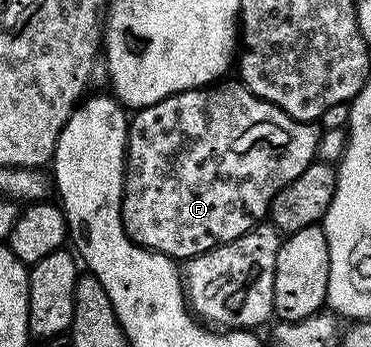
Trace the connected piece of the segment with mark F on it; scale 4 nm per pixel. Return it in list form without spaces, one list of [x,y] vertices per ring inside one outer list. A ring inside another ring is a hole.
[[[218,82],[213,86],[207,86],[204,88],[189,88],[188,90],[184,90],[183,92],[177,92],[176,94],[172,94],[168,98],[164,98],[160,102],[156,102],[152,106],[148,106],[147,108],[139,108],[137,111],[133,113],[132,119],[128,124],[128,131],[126,133],[126,179],[124,181],[124,187],[122,189],[122,225],[124,226],[124,230],[128,234],[128,238],[134,243],[139,244],[142,248],[148,248],[152,252],[159,252],[160,254],[164,254],[165,256],[173,258],[178,262],[185,262],[187,260],[192,259],[193,256],[199,256],[200,254],[204,254],[208,250],[212,250],[216,246],[220,246],[221,244],[227,244],[228,242],[232,242],[236,238],[240,238],[244,234],[248,234],[248,230],[252,230],[256,225],[260,223],[260,221],[269,213],[270,203],[272,202],[272,198],[276,198],[276,194],[280,190],[284,190],[284,186],[288,186],[288,182],[292,182],[296,178],[300,178],[300,174],[304,174],[304,170],[308,170],[308,166],[312,163],[315,163],[316,157],[318,155],[318,143],[320,142],[320,138],[322,137],[322,132],[320,131],[319,125],[317,123],[311,122],[309,120],[294,120],[292,119],[288,113],[284,110],[280,110],[276,105],[272,102],[268,102],[264,98],[260,98],[259,96],[254,96],[250,93],[249,88],[246,87],[245,84],[241,82],[235,82],[235,84],[222,84],[226,82]]]

